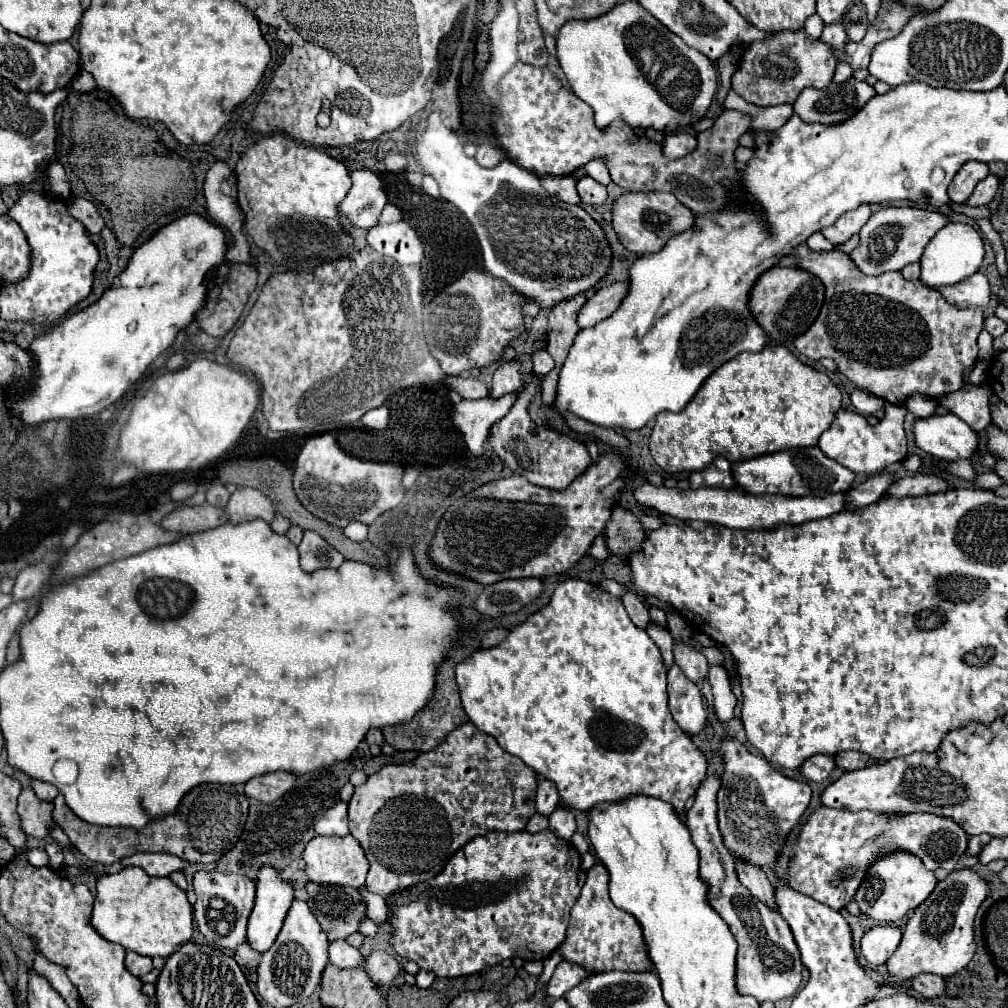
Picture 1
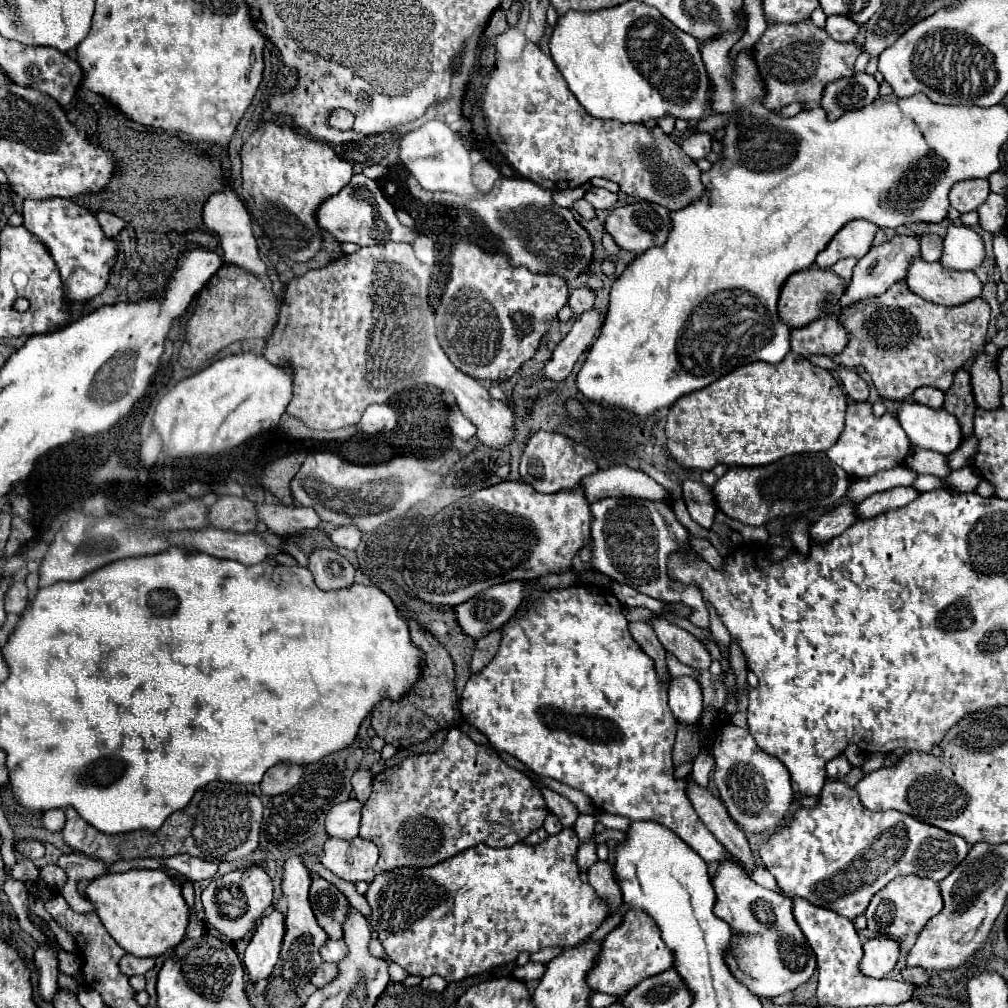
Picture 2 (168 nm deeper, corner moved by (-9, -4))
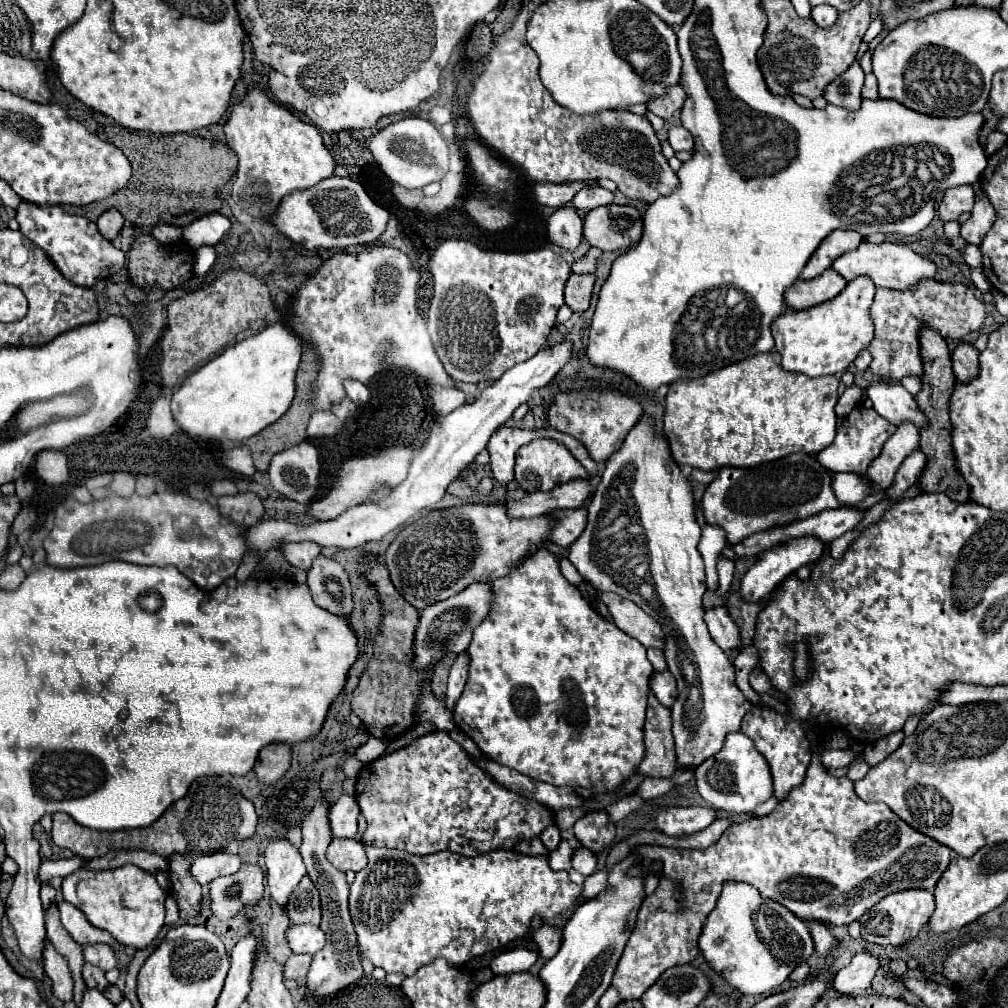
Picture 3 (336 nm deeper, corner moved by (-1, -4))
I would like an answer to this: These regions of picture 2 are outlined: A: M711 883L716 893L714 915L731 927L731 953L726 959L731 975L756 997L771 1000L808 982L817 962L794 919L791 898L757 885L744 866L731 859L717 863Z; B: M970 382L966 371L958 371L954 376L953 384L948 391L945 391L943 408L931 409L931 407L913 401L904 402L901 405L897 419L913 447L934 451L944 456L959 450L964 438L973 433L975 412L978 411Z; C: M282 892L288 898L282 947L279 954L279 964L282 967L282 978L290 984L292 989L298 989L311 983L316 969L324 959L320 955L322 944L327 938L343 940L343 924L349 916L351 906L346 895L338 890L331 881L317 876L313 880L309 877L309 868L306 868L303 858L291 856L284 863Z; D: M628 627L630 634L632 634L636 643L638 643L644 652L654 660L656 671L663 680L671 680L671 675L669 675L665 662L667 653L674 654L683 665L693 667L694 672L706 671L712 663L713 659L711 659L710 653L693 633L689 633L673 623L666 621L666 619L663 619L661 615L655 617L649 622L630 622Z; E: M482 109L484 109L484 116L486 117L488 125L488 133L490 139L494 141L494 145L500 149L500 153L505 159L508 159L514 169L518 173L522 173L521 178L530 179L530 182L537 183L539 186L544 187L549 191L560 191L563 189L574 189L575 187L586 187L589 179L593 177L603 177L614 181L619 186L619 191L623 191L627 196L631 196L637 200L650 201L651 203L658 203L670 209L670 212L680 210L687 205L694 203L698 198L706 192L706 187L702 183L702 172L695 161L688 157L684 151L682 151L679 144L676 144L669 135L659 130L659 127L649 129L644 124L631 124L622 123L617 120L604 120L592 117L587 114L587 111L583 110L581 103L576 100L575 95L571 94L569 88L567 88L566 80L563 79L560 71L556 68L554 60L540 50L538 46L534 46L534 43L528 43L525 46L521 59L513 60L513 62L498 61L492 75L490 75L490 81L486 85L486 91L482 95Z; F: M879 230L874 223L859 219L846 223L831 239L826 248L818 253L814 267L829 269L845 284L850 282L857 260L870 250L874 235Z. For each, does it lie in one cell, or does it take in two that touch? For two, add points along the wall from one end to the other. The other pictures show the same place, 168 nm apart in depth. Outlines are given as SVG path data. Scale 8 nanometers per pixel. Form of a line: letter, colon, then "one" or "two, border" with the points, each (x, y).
A: one
B: two, border (943, 409), (947, 410), (958, 421), (963, 438)
C: two, border (311, 880), (308, 889), (309, 903), (319, 926), (328, 937)
D: two, border (649, 622), (648, 625), (667, 652)
E: one
F: two, border (856, 260), (852, 256), (840, 258), (828, 267)

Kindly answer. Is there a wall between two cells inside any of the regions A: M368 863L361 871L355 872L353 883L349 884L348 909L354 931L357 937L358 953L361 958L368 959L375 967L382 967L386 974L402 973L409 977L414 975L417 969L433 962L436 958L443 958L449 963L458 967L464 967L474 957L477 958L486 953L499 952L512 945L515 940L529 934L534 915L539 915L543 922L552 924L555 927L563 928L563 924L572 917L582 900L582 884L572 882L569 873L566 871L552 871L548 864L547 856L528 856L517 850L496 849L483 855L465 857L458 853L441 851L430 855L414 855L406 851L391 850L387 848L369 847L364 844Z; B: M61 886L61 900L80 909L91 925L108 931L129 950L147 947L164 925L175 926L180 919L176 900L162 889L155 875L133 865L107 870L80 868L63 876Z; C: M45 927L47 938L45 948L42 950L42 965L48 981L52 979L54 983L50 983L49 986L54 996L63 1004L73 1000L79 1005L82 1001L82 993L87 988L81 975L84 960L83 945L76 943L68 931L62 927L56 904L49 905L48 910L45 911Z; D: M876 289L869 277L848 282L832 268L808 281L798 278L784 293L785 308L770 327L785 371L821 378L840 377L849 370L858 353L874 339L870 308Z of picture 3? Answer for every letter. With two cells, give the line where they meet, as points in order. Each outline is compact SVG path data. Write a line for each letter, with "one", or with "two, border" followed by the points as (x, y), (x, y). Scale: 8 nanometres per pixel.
A: one
B: two, border (167, 894), (164, 900), (165, 924)
C: two, border (47, 937), (67, 961), (73, 978), (73, 999)
D: two, border (848, 282), (836, 296), (819, 304), (799, 309), (785, 306)

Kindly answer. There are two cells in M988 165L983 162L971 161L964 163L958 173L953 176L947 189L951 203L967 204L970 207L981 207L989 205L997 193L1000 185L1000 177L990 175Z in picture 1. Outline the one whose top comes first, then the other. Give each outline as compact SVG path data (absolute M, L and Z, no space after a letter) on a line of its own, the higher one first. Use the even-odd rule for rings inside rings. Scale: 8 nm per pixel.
M978 161L964 163L958 173L953 176L947 189L950 202L965 204L973 194L975 186L990 175L987 166L987 164Z
M988 175L983 181L980 181L969 200L966 202L970 207L981 207L982 205L989 205L993 201L993 197L997 193L1000 185L1000 177L995 175Z

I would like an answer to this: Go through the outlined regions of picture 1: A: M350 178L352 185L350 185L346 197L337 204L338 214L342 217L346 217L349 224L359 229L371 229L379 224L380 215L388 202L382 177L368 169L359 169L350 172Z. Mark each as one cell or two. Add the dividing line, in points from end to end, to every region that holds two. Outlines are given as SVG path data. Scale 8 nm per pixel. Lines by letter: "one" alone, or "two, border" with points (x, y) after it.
A: one

